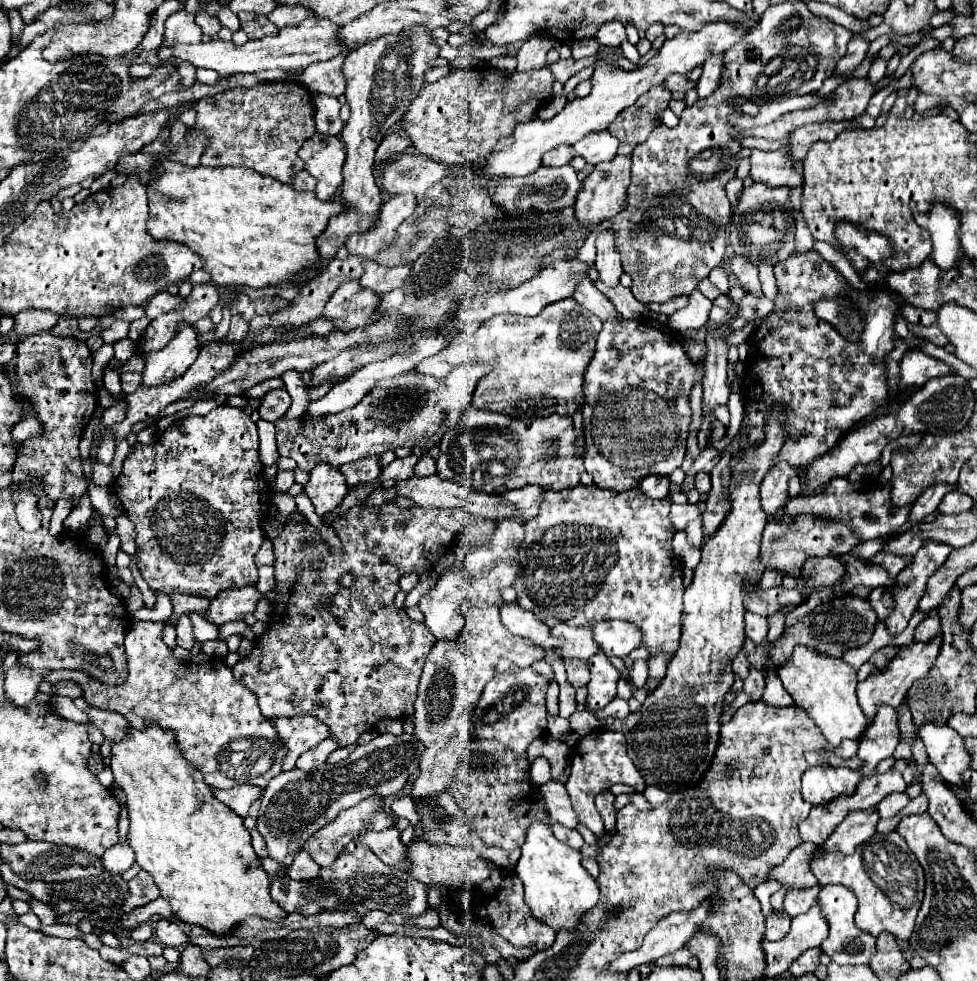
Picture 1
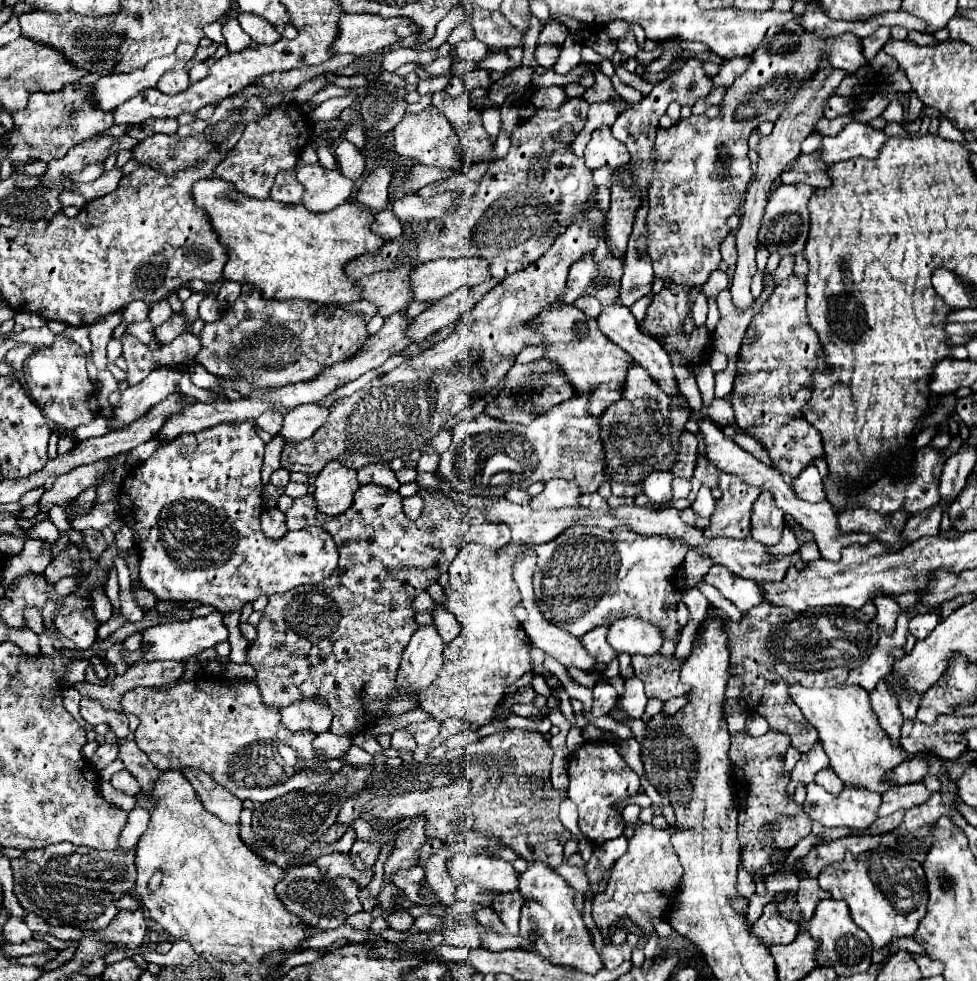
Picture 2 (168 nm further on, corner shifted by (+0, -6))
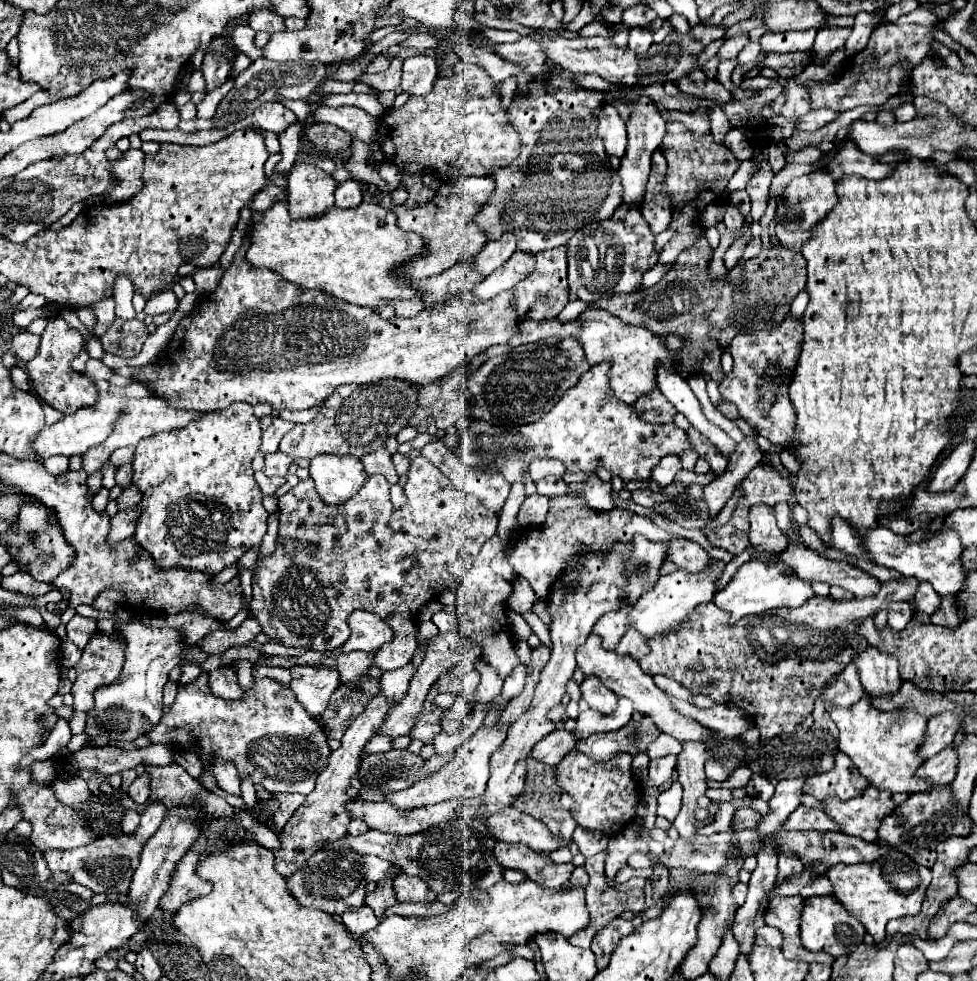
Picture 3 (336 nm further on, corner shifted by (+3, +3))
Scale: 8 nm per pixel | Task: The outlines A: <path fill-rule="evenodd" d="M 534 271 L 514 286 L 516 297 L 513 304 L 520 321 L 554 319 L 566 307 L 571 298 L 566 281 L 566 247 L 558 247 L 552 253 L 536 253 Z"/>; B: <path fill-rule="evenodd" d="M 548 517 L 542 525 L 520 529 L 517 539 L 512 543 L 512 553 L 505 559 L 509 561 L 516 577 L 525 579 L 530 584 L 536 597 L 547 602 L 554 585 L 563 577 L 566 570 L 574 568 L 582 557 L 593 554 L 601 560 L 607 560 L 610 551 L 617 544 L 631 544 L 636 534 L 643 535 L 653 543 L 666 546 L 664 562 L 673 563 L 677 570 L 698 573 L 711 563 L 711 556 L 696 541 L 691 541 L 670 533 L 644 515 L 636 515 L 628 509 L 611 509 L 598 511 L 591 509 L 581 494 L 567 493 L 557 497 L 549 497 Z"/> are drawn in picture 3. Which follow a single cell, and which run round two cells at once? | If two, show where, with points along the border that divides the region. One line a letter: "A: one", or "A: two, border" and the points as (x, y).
A: one
B: one

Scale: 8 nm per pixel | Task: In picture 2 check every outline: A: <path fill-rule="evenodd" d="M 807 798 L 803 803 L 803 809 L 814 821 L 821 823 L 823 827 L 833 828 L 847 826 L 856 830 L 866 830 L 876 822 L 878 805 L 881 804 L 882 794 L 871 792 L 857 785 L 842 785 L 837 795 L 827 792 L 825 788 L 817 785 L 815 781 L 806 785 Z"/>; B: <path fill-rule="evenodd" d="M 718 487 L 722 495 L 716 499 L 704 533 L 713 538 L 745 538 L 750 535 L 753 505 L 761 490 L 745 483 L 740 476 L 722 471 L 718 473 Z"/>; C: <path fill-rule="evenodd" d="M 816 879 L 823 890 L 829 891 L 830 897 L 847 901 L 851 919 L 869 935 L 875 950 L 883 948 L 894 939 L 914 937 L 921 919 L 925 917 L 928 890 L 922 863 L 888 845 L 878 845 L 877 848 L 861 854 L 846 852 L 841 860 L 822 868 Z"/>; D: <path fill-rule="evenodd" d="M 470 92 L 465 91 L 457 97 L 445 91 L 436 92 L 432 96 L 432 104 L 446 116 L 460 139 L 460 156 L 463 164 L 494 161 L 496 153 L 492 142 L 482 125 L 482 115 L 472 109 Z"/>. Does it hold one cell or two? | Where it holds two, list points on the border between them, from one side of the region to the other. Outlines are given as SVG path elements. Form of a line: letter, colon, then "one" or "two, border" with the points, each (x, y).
A: one
B: one
C: one
D: one

